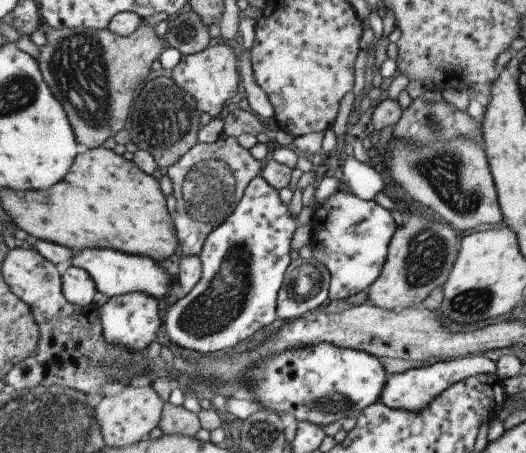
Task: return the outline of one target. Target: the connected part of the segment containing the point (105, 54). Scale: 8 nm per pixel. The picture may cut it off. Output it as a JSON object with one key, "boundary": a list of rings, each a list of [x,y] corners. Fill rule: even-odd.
{"boundary":[[[141,20],[138,27],[126,37],[118,37],[105,29],[58,29],[40,28],[46,42],[38,47],[37,65],[42,81],[50,89],[52,97],[64,109],[66,119],[73,130],[74,140],[81,149],[98,148],[106,139],[113,138],[120,129],[127,127],[131,101],[136,90],[151,75],[150,66],[165,48],[164,40],[154,34],[154,27],[149,27]]]}

